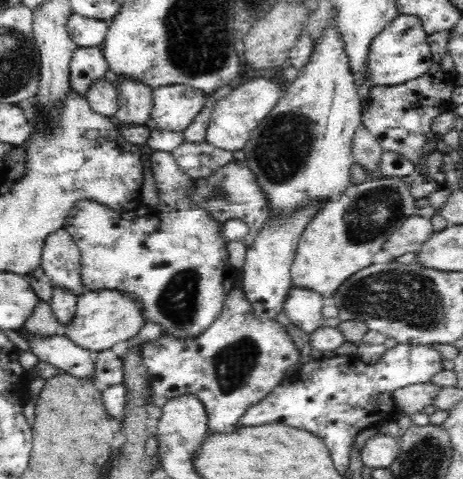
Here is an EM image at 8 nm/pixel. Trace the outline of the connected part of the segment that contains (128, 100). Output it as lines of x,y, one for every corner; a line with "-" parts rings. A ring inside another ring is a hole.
125,76
117,77
116,87
118,111
114,114
113,120
119,126
145,125
145,122
151,118
154,88

